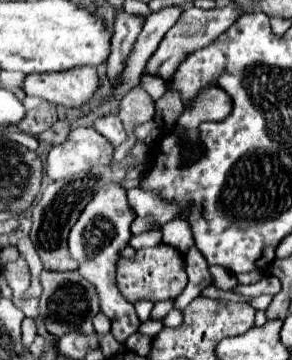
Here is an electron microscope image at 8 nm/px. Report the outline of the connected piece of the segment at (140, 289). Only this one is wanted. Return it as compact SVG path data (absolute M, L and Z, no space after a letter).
M165 243L147 247L147 249L139 249L135 259L121 257L117 263L117 287L129 303L137 303L141 299L151 301L151 303L173 301L183 293L185 285L187 285L187 273L185 273L183 253Z

